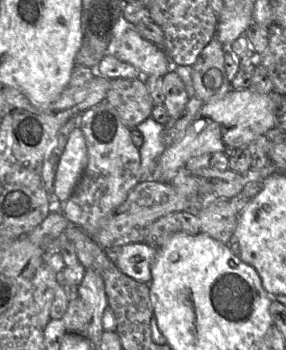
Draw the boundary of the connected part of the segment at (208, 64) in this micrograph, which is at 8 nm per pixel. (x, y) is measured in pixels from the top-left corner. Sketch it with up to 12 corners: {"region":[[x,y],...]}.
{"region":[[215,36],[191,66],[204,103],[233,91],[224,67],[228,46]]}

